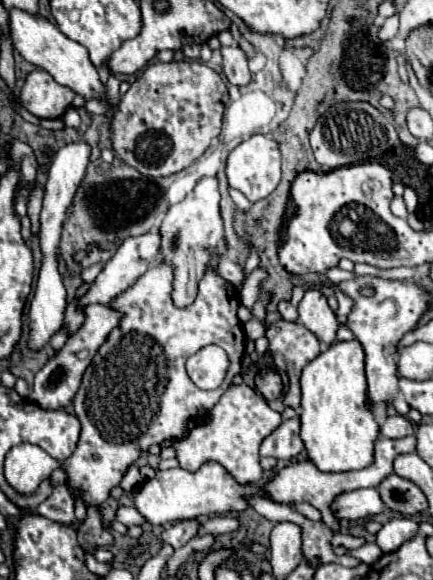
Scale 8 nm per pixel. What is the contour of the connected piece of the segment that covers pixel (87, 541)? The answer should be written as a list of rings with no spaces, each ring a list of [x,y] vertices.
[[[88,506],[86,520],[78,522],[78,544],[90,554],[100,546],[112,544],[112,534],[106,530],[98,506]]]

